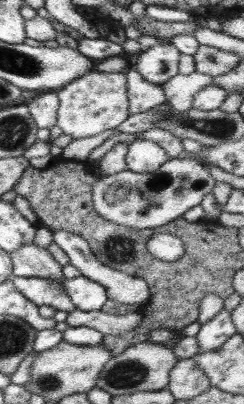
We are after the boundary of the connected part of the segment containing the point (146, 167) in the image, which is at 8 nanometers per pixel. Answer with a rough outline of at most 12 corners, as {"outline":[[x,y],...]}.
{"outline":[[154,141],[129,144],[125,160],[134,173],[152,173],[168,158]]}

